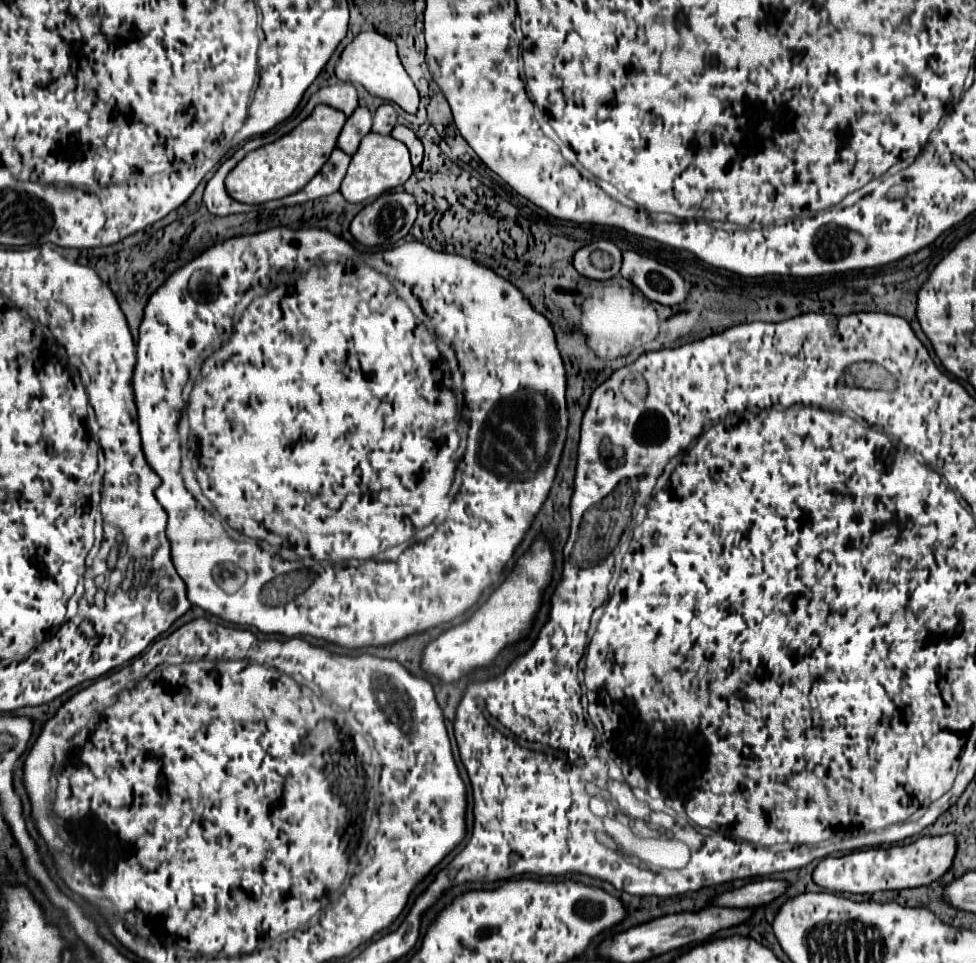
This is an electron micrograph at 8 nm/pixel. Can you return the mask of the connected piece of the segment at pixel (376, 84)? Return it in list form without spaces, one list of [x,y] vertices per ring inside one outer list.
[[[376,30],[362,32],[358,34],[342,52],[340,64],[336,66],[336,76],[344,82],[360,82],[372,96],[396,102],[404,112],[416,114],[418,110],[418,90],[414,82],[410,80],[408,72],[400,64],[398,52],[396,52],[396,42]]]

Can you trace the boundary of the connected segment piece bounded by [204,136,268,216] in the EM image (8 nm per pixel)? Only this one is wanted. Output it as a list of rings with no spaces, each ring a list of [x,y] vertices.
[[[260,136],[260,138],[254,138],[252,142],[248,142],[244,148],[240,148],[234,156],[230,156],[220,168],[218,172],[210,178],[206,190],[204,190],[204,204],[208,208],[210,214],[214,216],[228,216],[228,214],[238,214],[238,212],[252,212],[254,206],[246,206],[242,202],[236,202],[234,198],[228,196],[226,192],[226,186],[224,186],[224,180],[228,176],[228,172],[246,156],[246,152],[250,152],[252,148],[260,146],[260,144],[266,144],[268,136]]]

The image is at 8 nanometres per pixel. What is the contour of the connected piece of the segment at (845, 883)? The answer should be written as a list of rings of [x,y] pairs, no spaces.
[[[952,834],[922,836],[910,844],[864,848],[864,850],[854,850],[840,858],[828,856],[820,860],[820,864],[816,866],[812,880],[820,888],[838,894],[872,894],[878,890],[916,888],[940,878],[952,866],[954,854],[956,854],[956,838]]]

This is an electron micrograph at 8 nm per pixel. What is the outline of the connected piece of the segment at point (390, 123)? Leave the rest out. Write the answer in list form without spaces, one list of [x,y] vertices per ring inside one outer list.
[[[382,104],[376,114],[374,114],[374,126],[372,126],[372,132],[378,132],[378,134],[390,134],[392,128],[396,124],[396,110],[390,106],[390,104]]]

